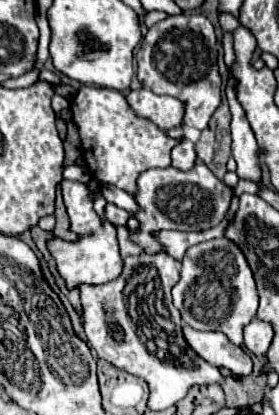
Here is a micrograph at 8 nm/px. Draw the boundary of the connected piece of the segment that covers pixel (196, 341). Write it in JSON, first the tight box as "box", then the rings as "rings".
{"box":[182,324,252,374],"rings":[[[184,324],[182,328],[188,346],[206,362],[228,368],[234,374],[252,374],[252,358],[246,350],[230,344],[222,332],[200,332]]]}

